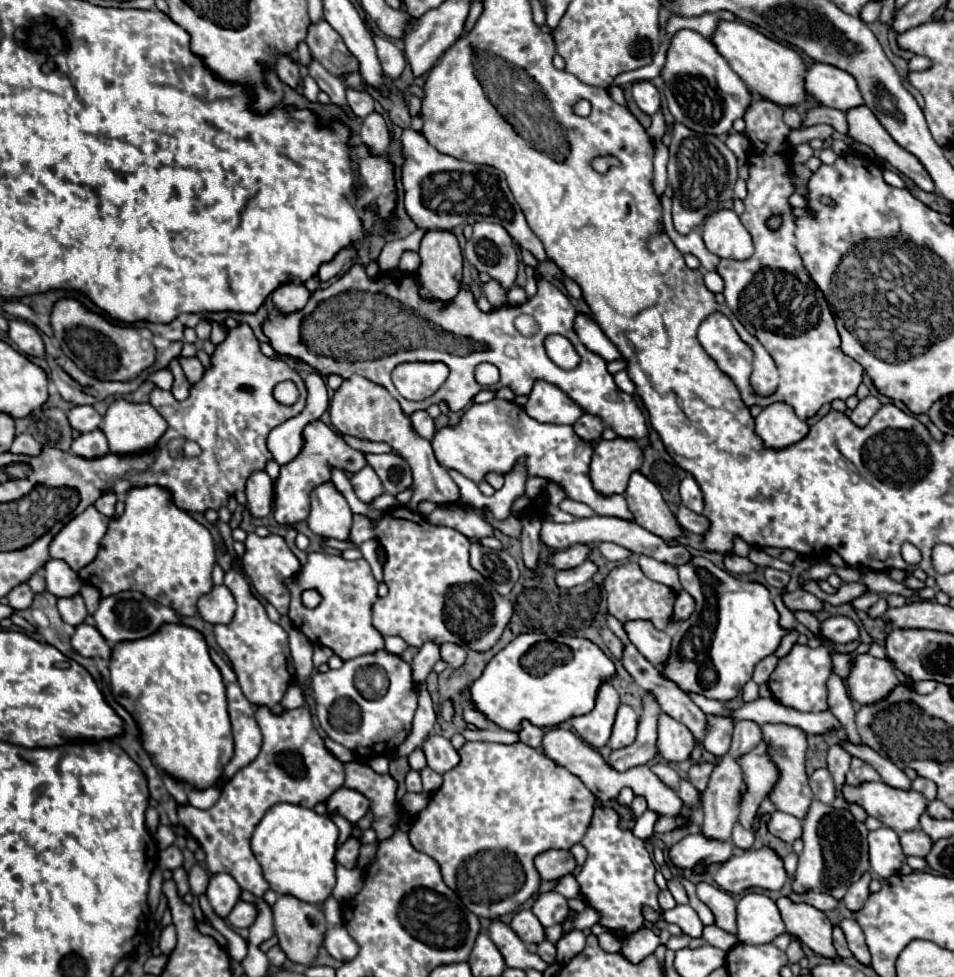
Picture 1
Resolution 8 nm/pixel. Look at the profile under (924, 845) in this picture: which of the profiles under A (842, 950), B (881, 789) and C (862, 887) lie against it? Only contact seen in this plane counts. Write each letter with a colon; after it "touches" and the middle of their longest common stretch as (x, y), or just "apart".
A: apart
B: touches (908, 830)
C: apart

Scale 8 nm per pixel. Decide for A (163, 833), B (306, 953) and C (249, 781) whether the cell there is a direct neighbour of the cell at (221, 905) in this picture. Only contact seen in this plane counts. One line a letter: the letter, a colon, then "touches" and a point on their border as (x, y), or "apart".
A: apart
B: apart
C: touches (231, 875)

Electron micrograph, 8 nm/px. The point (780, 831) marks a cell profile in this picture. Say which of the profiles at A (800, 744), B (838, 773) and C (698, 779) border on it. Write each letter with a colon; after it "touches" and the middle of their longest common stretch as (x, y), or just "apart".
A: touches (790, 814)
B: apart
C: apart

